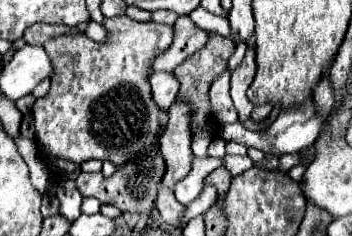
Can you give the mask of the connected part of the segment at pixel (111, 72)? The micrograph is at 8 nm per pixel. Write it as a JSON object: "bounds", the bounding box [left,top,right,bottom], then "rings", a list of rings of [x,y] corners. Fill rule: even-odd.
{"bounds":[32,16,172,166],"rings":[[[128,16],[106,18],[104,28],[108,30],[108,42],[98,44],[86,36],[60,36],[58,40],[50,40],[44,44],[52,64],[54,76],[52,86],[46,98],[34,102],[32,116],[36,120],[36,140],[44,148],[44,152],[54,154],[58,158],[72,160],[82,164],[84,160],[110,160],[116,166],[124,166],[134,162],[136,152],[152,152],[158,146],[158,134],[162,132],[162,108],[152,100],[150,90],[150,74],[152,62],[172,44],[172,26],[158,22],[134,22]]]}

